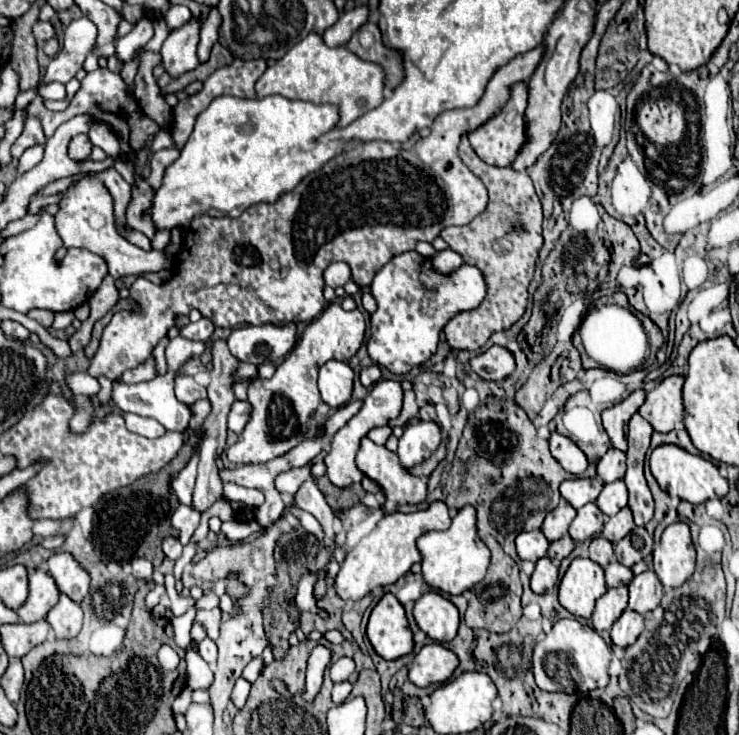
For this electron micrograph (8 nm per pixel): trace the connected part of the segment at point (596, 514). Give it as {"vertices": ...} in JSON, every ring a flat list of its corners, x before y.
{"vertices":[[586,503,584,507,578,509,578,515,572,521,568,533,576,543,582,543,586,539,600,535,602,523,604,523,604,513,596,507,596,503]]}

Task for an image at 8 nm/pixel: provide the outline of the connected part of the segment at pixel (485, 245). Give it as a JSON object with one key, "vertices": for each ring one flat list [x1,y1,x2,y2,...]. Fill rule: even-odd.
{"vertices":[[462,135,460,157,466,167,482,179,488,189,490,201,484,213,464,227,446,227,440,237,448,243,448,249,462,255,466,265,474,265,486,279,486,299,474,311,460,311,444,327,446,341,452,349,480,349,492,333,510,329,524,313,528,301,528,285,534,275,538,251,542,249,542,207,534,191,532,179,526,171,514,171,510,167,492,167,484,163]]}

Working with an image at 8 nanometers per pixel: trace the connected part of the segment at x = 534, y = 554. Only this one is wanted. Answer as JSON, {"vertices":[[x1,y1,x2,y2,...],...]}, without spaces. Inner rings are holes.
{"vertices":[[528,531,528,533,520,533,516,539,516,551,520,559,532,561,536,563,538,559,542,559,548,551,548,539,544,537,542,531]]}

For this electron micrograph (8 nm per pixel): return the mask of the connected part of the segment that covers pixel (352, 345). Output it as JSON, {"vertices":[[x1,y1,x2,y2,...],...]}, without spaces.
{"vertices":[[330,303,318,319,314,319,302,333,300,343,290,355,278,365,272,379,256,379,248,385,248,403,252,405,252,417,240,435,238,443,228,447,226,455,236,465,256,465,268,463,270,459,286,455,304,441,304,431,308,431,310,415,316,413,320,395,316,389,318,367,322,363,336,359,348,363,364,343,366,323,358,309,344,311,340,303]]}

